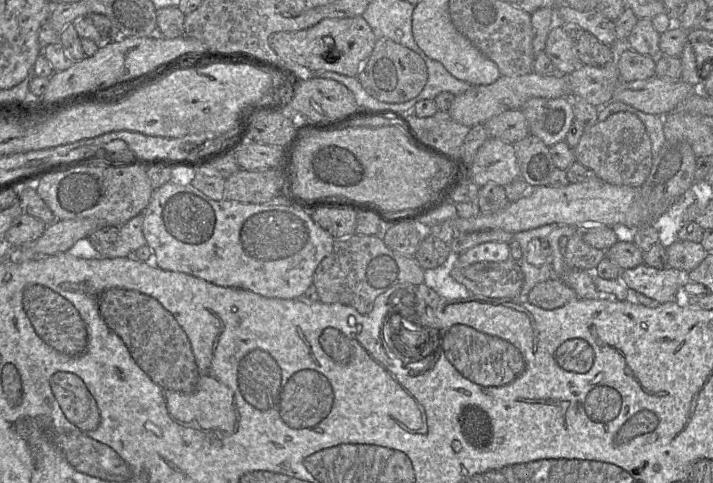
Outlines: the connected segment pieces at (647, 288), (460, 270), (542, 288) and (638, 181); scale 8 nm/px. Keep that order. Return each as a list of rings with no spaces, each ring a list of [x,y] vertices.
[[[643,263],[623,270],[620,280],[628,289],[635,290],[660,304],[673,301],[678,289],[689,282],[688,272],[674,268],[656,269]]]
[[[457,258],[451,276],[473,294],[491,298],[515,298],[524,284],[521,267],[512,258],[472,264],[459,264]]]
[[[561,279],[537,283],[527,295],[529,303],[547,310],[561,307],[577,298],[576,292]]]
[[[617,112],[604,121],[584,127],[578,145],[574,148],[575,160],[592,170],[603,182],[640,187],[652,167],[651,141],[643,123],[631,112]]]

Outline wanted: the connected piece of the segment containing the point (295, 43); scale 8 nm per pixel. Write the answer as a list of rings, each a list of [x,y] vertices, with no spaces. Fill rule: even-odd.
[[[362,16],[327,18],[301,31],[276,32],[269,37],[269,45],[280,62],[296,63],[311,71],[332,71],[350,77],[357,77],[375,43],[376,37]]]

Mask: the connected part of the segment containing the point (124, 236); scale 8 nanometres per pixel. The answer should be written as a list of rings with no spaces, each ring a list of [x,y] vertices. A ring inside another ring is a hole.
[[[143,214],[131,218],[124,225],[119,226],[119,237],[117,242],[108,250],[98,252],[97,258],[116,258],[133,256],[133,253],[147,241],[142,232]]]

